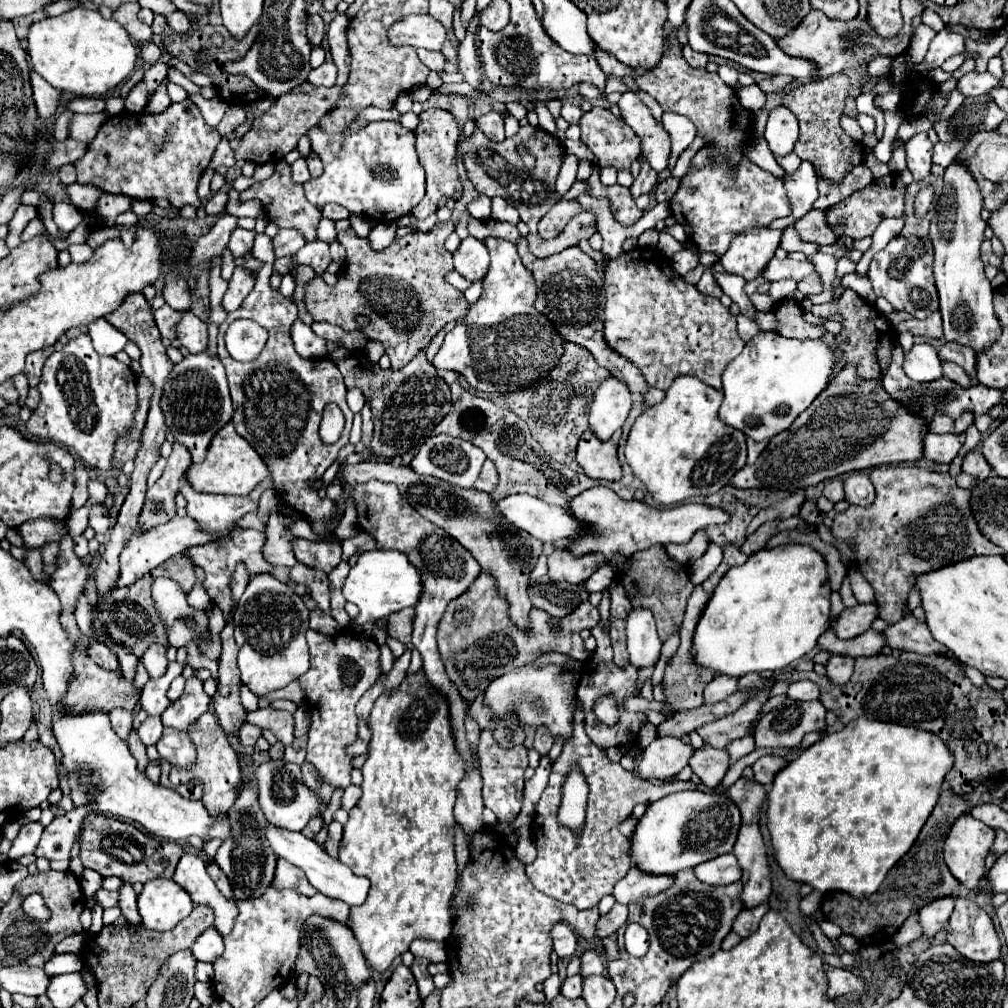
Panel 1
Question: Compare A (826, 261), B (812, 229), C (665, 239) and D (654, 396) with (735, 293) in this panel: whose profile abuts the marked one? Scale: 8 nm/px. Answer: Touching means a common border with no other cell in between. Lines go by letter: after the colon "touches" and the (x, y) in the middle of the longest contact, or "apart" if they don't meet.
A: apart
B: apart
C: apart
D: apart

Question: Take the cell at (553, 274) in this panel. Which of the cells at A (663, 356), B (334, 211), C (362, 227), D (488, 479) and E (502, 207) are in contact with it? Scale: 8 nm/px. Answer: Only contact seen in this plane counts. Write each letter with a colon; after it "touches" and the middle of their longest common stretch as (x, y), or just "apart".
A: touches (608, 343)
B: apart
C: apart
D: apart
E: touches (502, 222)

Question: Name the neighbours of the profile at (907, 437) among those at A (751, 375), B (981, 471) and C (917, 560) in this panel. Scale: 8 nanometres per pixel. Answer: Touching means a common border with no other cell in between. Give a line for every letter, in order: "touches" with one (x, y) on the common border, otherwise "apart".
A: touches (801, 412)
B: apart
C: touches (893, 463)

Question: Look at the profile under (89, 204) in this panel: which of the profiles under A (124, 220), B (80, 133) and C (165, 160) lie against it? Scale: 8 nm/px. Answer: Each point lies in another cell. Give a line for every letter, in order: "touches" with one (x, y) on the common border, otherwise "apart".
A: apart
B: apart
C: touches (90, 185)

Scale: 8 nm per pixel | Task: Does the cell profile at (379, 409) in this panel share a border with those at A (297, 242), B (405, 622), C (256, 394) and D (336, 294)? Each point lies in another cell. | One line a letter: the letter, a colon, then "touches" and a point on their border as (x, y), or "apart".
A: apart
B: apart
C: touches (342, 376)
D: touches (408, 361)

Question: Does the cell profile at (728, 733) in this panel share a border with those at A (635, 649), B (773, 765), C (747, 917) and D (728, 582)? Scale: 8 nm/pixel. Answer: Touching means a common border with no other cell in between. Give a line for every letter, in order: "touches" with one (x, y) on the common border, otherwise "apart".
A: apart
B: apart
C: apart
D: touches (752, 672)

